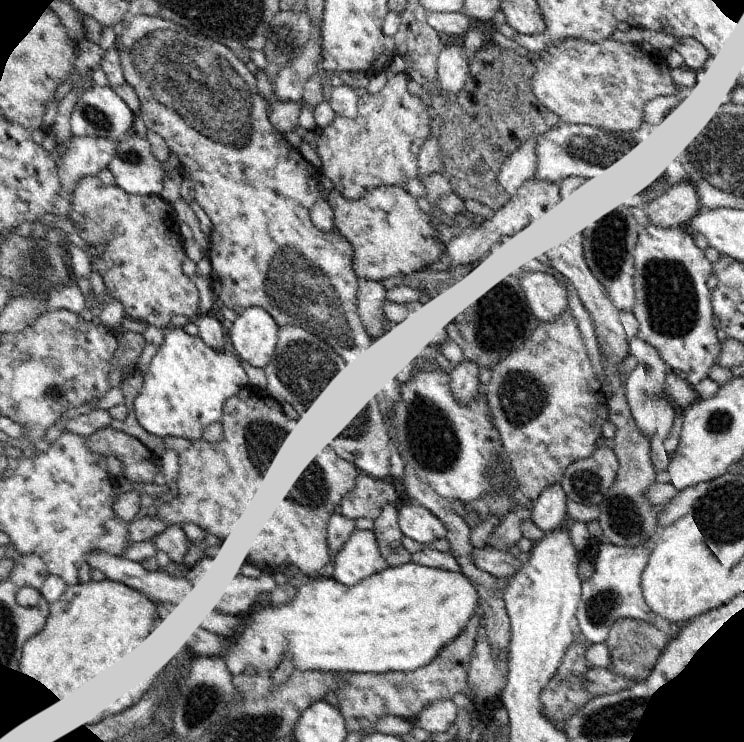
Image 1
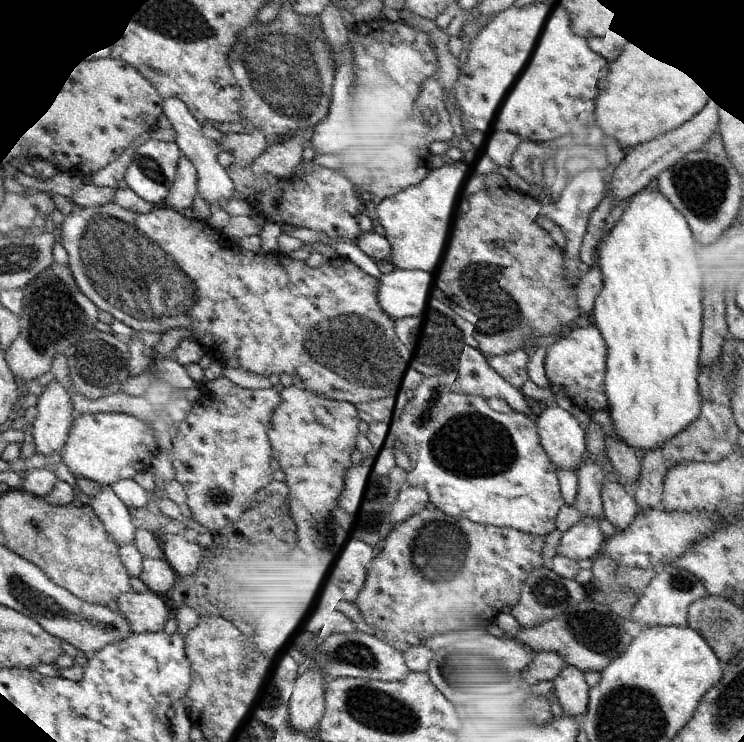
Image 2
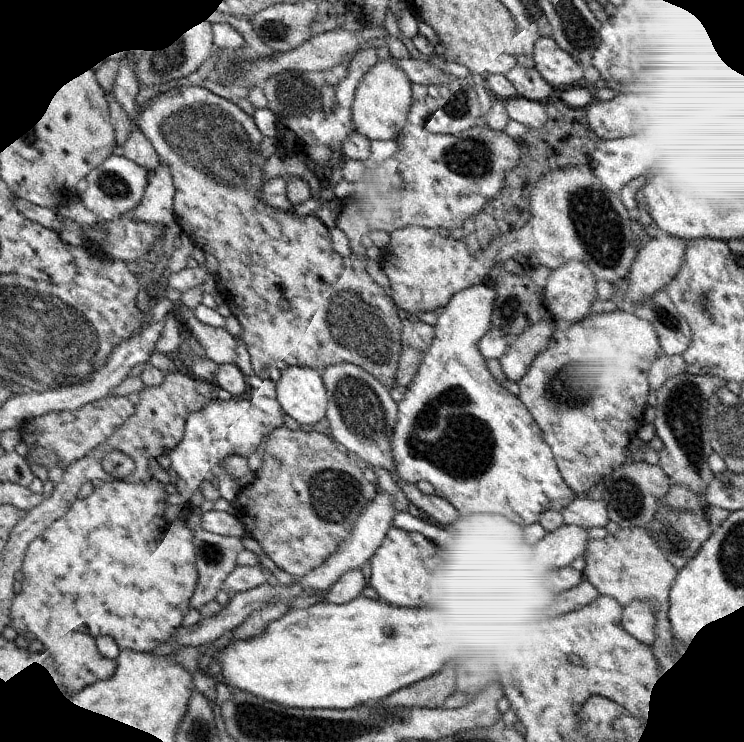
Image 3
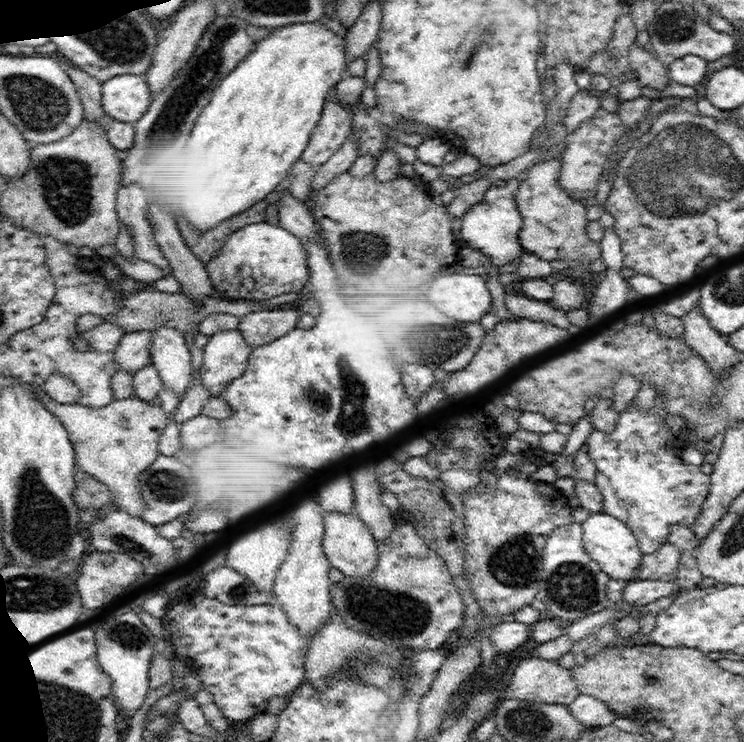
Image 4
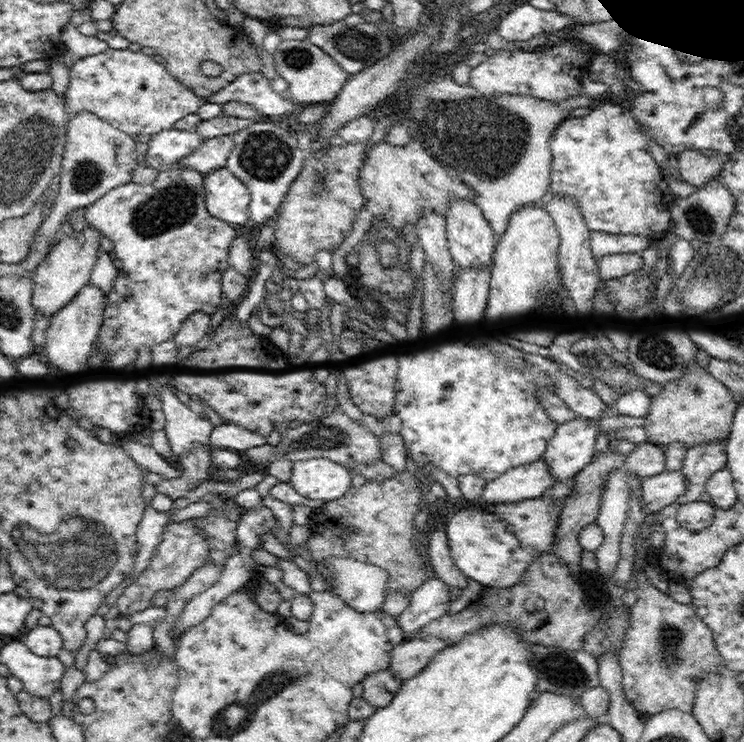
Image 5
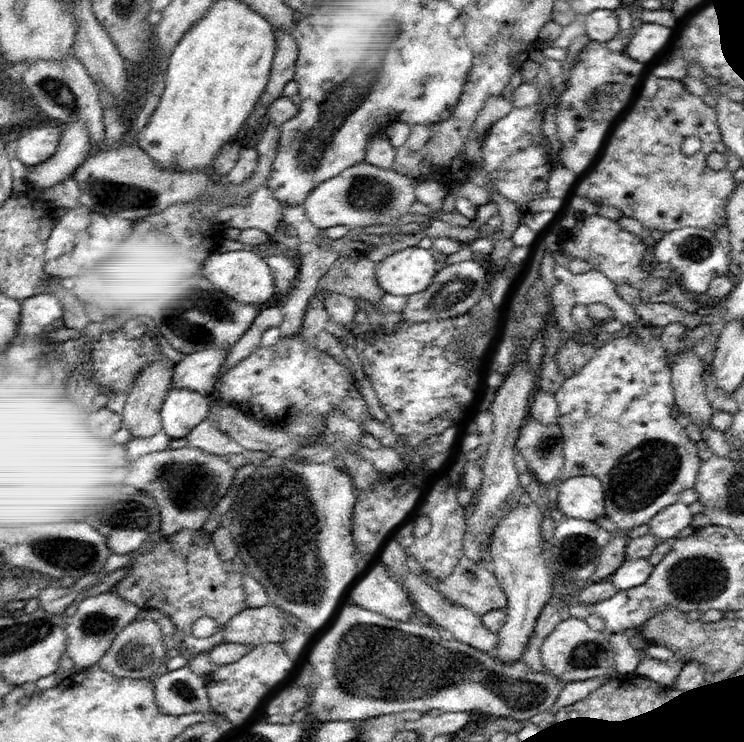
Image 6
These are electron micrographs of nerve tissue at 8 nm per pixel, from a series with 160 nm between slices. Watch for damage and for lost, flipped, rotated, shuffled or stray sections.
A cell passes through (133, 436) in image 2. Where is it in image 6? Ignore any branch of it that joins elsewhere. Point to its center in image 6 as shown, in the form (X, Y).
(580, 497)

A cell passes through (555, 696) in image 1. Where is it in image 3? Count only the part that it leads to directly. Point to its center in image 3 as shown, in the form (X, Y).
(545, 689)

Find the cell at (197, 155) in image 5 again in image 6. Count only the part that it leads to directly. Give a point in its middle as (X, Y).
(612, 556)

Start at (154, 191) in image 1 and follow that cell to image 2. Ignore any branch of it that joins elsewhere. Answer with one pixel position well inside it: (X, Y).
(214, 183)

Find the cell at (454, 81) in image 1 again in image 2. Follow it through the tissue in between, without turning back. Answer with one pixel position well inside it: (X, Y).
(184, 555)

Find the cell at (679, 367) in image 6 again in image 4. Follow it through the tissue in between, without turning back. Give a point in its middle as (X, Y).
(714, 348)

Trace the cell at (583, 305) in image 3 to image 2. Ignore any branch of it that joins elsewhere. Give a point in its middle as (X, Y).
(351, 560)

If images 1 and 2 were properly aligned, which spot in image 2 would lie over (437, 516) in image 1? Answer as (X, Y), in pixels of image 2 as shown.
(550, 437)

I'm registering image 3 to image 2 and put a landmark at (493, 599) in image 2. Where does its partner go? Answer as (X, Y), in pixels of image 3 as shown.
(617, 437)

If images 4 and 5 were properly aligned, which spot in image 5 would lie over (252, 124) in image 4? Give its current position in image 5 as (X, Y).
(472, 690)

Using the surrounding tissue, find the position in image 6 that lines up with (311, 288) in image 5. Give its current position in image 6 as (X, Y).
(478, 450)

